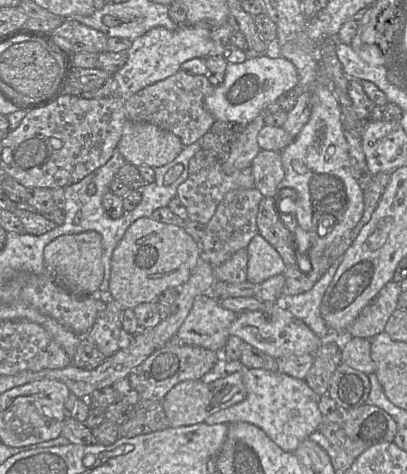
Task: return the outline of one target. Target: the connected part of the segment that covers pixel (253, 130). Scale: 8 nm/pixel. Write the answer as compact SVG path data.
M277 101L265 106L260 113L246 125L243 132L238 135L238 140L228 157L221 160L222 169L227 174L252 166L253 159L261 151L257 136L265 126L263 119L267 116L280 112L282 108Z

